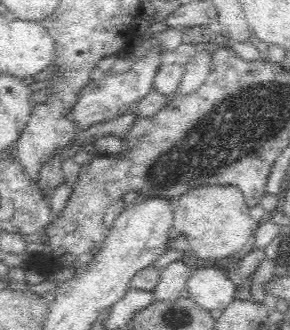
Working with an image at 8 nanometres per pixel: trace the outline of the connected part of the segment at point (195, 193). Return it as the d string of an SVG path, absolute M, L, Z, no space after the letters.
M202 185L194 187L183 193L175 201L173 209L172 233L182 235L189 243L189 252L200 257L200 259L228 259L233 253L238 253L248 243L250 237L255 234L258 222L249 214L249 205L245 202L240 190L233 185Z

